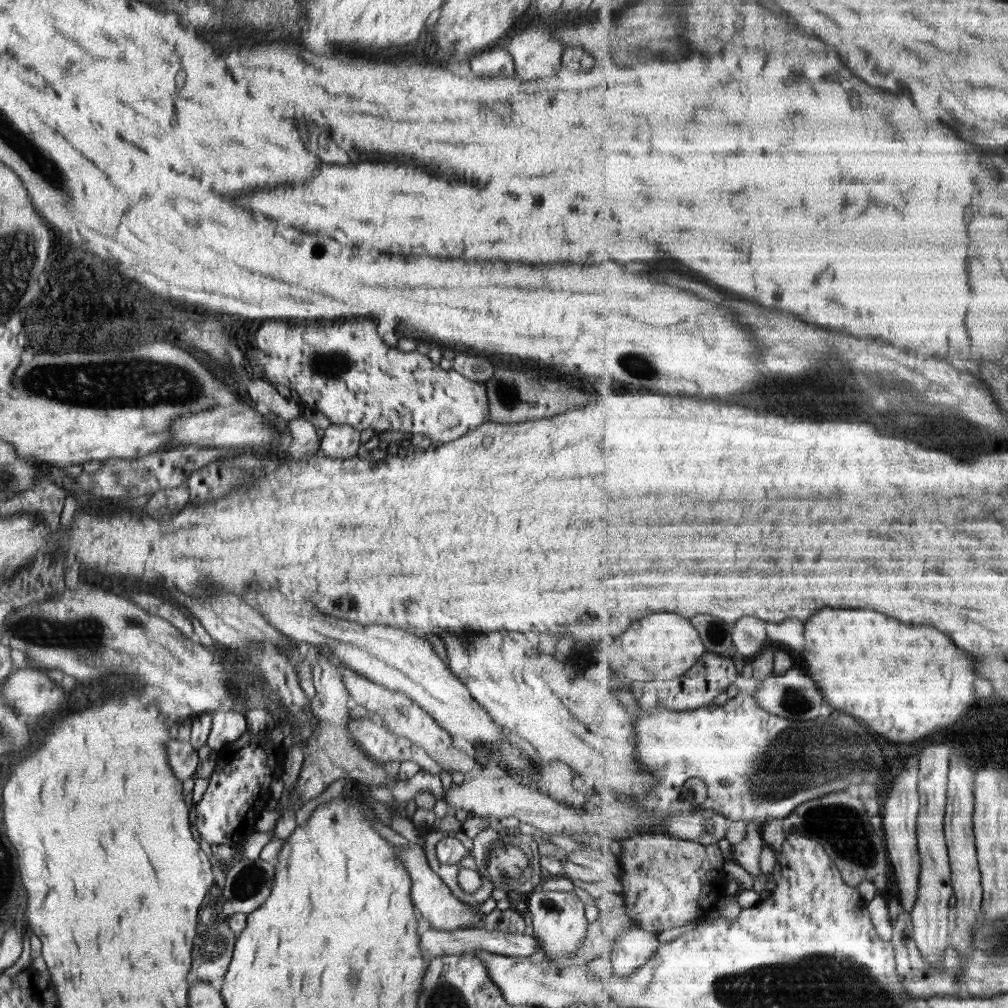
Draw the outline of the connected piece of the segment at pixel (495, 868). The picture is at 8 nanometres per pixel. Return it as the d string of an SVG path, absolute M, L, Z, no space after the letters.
M491 826L478 833L473 839L473 848L468 849L468 852L474 858L477 870L486 883L491 882L494 888L500 889L510 896L519 893L526 897L533 890L536 890L544 879L539 863L541 843L531 835L513 830L514 828L502 827L501 833L503 835L496 832Z

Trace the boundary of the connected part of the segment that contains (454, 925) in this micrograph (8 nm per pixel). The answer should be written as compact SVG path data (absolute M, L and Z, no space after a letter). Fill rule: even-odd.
M410 842L409 847L395 846L395 851L402 861L403 867L406 867L406 870L409 872L411 878L411 899L416 908L420 910L420 914L430 922L432 929L451 931L482 925L484 914L481 914L474 905L465 904L465 902L458 900L457 896L454 896L450 888L431 869L423 847Z

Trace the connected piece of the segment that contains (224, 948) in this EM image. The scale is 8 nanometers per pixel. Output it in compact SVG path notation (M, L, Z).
M216 921L204 936L196 938L192 950L192 976L196 978L194 982L201 980L219 988L222 986L237 939L237 934L226 923Z

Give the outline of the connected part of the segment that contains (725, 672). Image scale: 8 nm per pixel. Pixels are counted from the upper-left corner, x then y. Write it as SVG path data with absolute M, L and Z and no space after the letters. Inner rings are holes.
M709 651L705 656L702 656L701 662L697 667L692 668L686 675L680 676L674 680L654 680L654 681L634 681L634 692L636 696L633 696L635 701L638 701L642 707L646 710L654 710L656 707L668 707L670 710L676 710L678 712L694 711L702 707L710 706L718 696L722 696L724 692L728 692L728 688L741 678L740 668L736 666L736 660L733 658L723 656L720 653L714 653Z

